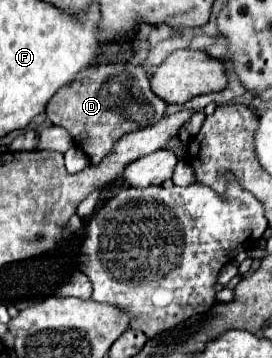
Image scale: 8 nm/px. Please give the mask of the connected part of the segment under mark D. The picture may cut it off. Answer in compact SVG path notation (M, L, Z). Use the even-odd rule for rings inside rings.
M136 63L90 67L78 73L70 85L62 87L46 107L48 119L72 135L74 143L84 149L92 165L98 165L124 133L138 131L160 121L164 111L166 101L156 97L150 89L150 73ZM114 105L128 105L128 115Z

